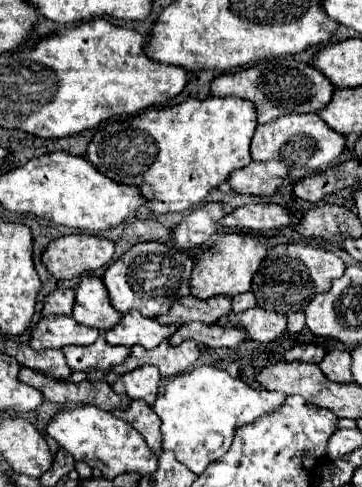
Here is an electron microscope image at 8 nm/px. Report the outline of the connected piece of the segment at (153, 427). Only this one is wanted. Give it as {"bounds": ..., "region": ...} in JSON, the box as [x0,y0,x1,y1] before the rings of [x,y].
{"bounds":[115,400,161,454],"region":[[[131,400],[127,410],[115,412],[121,420],[129,422],[139,434],[145,438],[147,446],[161,454],[161,432],[159,432],[159,416],[151,412],[151,408],[145,404],[145,400]]]}

